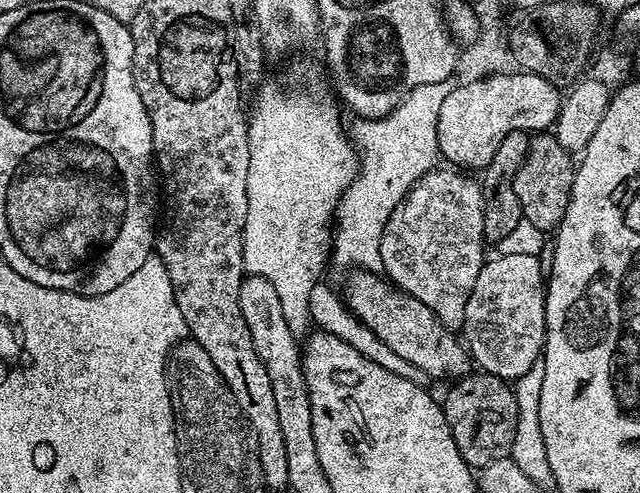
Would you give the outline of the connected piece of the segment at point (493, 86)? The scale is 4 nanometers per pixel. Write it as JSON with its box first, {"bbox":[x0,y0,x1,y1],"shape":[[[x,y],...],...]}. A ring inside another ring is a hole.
{"bbox":[438,70,562,171],"shape":[[[522,70],[516,74],[486,76],[481,81],[456,85],[442,100],[438,114],[439,153],[454,167],[482,171],[493,160],[505,135],[548,131],[559,116],[562,97],[560,89],[544,76]]]}

